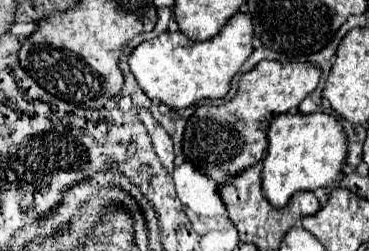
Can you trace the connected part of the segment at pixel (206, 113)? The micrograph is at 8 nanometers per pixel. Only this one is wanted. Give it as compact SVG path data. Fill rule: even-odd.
M261 61L239 81L239 91L231 101L221 105L201 105L187 123L183 151L201 173L215 183L223 183L229 175L237 175L267 155L267 129L273 117L297 109L299 103L315 91L321 69L311 63Z

